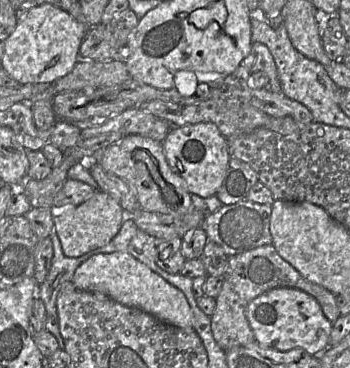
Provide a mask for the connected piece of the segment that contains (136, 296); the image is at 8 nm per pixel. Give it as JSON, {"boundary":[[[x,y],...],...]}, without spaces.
{"boundary":[[[128,253],[92,255],[78,266],[71,282],[80,290],[99,293],[122,305],[141,309],[166,324],[193,329],[194,314],[184,293]]]}

